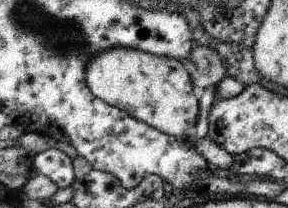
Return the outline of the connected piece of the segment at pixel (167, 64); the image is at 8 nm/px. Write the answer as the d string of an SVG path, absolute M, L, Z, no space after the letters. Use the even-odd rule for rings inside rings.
M139 49L101 51L101 55L85 67L85 83L97 99L127 111L133 119L175 139L189 139L187 129L193 127L199 117L199 101L193 95L191 75L179 59L159 57Z

